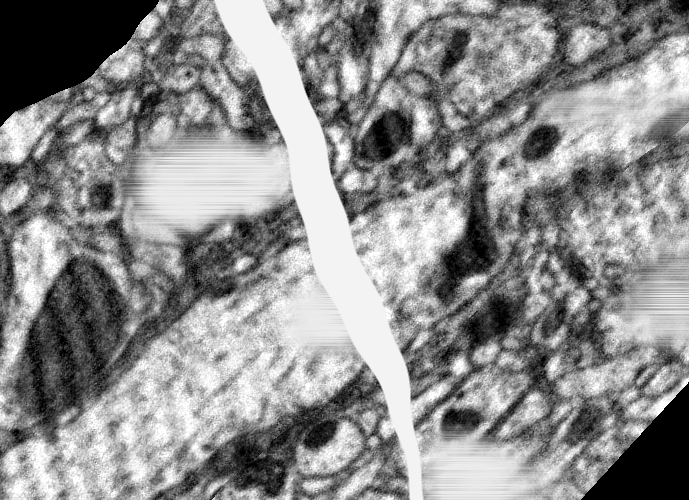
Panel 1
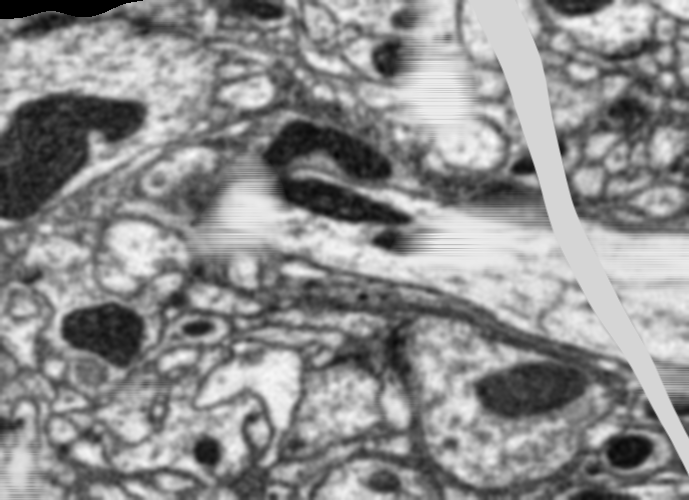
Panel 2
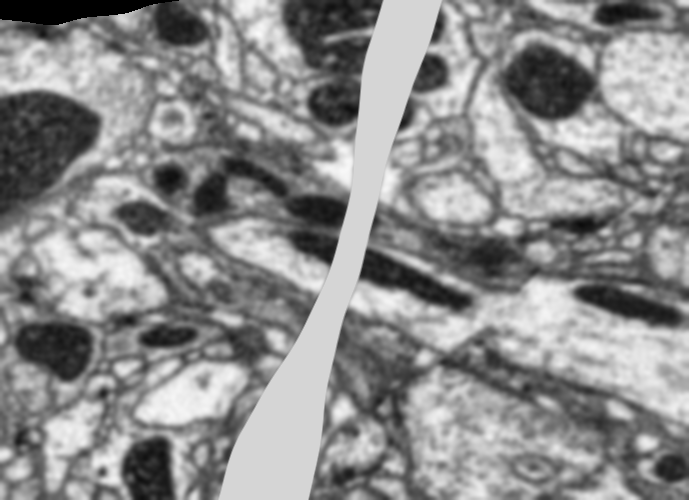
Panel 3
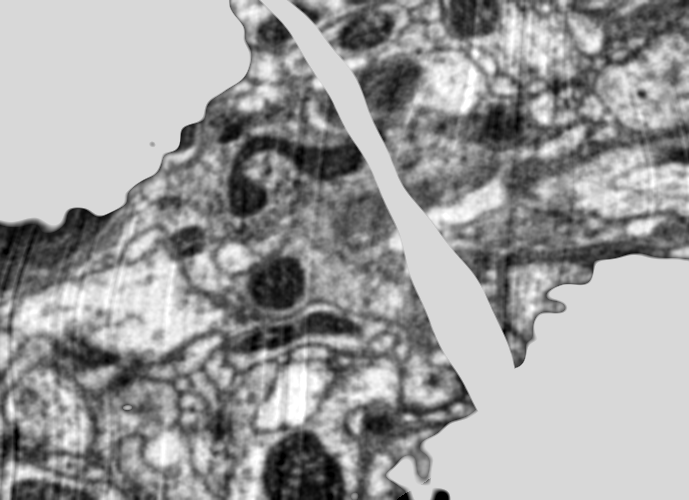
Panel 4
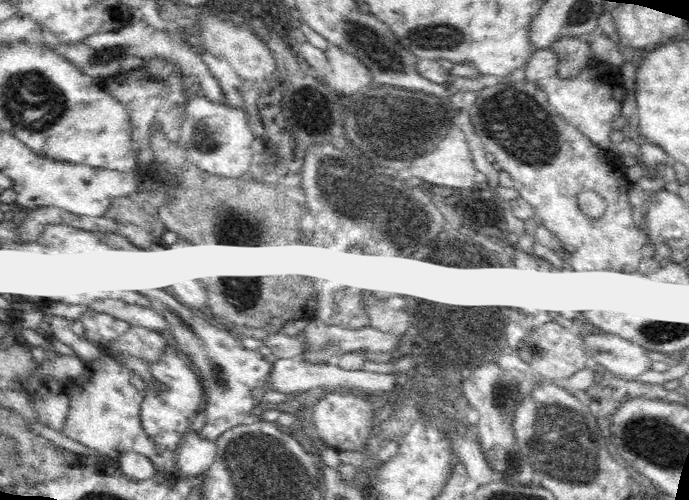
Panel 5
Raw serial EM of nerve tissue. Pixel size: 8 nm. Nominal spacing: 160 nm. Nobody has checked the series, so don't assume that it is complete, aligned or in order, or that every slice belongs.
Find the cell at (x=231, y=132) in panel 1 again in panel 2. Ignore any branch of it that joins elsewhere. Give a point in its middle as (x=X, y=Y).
(x=336, y=405)

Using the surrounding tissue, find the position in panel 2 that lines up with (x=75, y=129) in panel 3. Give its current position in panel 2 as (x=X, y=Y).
(x=111, y=116)

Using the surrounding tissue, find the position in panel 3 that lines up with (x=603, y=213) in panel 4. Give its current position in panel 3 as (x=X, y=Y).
(x=558, y=348)

